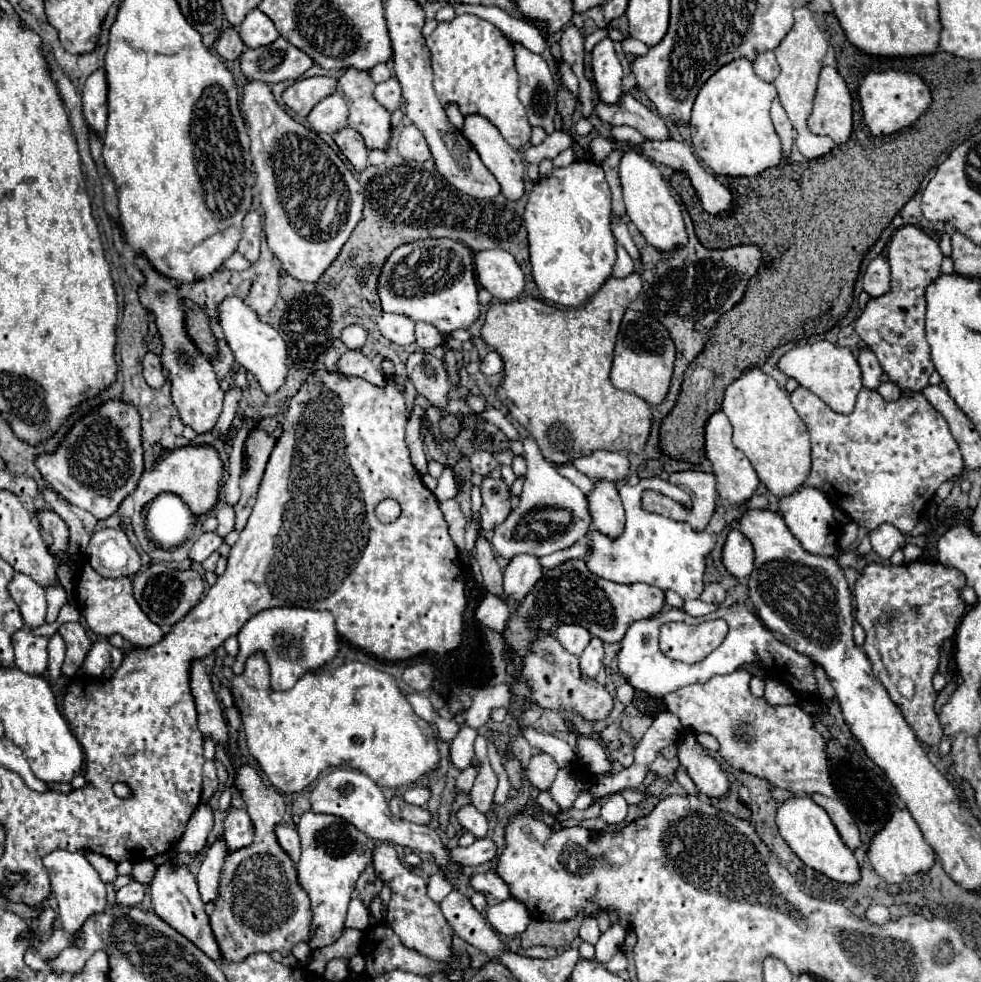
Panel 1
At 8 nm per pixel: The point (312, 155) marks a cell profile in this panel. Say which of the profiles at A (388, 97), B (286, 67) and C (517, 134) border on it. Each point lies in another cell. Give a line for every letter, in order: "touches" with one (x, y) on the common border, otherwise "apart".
A: apart
B: touches (261, 81)
C: apart

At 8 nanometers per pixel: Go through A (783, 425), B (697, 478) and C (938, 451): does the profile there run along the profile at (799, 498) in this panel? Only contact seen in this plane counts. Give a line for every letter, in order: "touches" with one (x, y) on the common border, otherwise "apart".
A: touches (791, 493)
B: apart
C: touches (822, 491)

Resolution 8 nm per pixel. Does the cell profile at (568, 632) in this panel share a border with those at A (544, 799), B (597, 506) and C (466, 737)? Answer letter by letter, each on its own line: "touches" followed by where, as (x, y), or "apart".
A: apart
B: apart
C: apart

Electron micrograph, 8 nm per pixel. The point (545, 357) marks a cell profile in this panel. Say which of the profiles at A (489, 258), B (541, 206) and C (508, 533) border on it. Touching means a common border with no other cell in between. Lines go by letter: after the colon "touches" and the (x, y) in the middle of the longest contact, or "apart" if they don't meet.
A: touches (507, 301)
B: touches (580, 305)
C: touches (540, 450)

